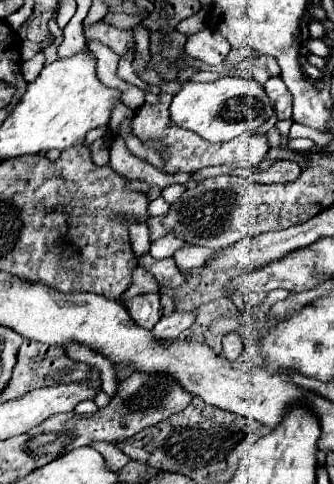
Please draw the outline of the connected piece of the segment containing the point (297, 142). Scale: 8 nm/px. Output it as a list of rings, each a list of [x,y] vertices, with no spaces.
[[[288,139],[286,149],[290,151],[310,151],[314,147],[314,141],[310,139]]]

